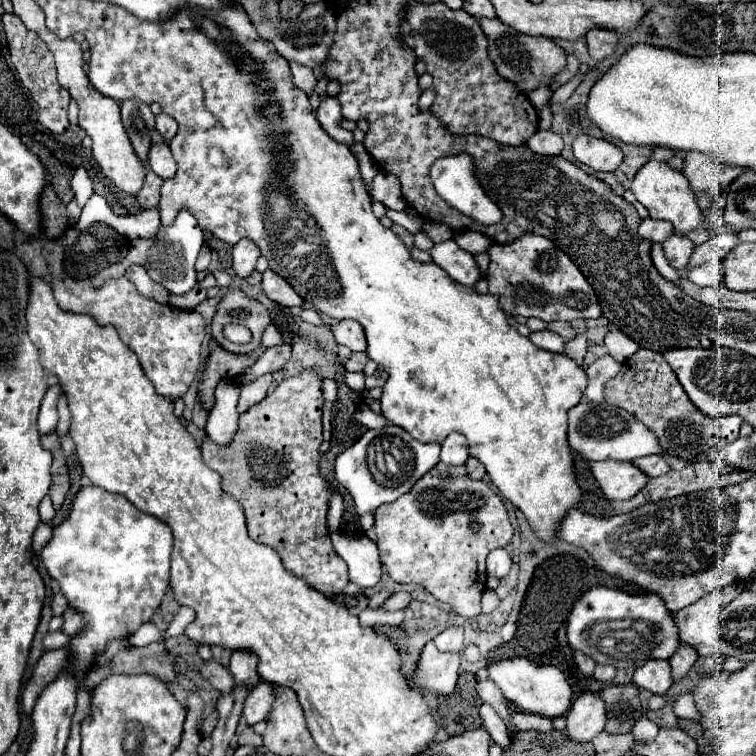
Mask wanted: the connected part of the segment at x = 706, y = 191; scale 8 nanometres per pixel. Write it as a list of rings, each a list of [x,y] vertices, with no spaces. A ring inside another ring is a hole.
[[[687,154],[683,168],[691,188],[697,194],[697,204],[705,212],[713,198],[723,192],[743,170],[739,166],[725,166],[725,162],[717,162],[717,158],[709,158],[709,154]]]

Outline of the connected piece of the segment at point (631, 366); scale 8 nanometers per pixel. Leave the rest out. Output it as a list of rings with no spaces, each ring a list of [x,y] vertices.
[[[643,348],[637,350],[627,362],[623,362],[621,372],[605,384],[605,400],[637,416],[637,420],[641,420],[657,434],[663,450],[667,454],[677,454],[679,458],[685,458],[685,450],[691,454],[703,454],[711,448],[733,442],[739,436],[739,426],[743,422],[739,416],[709,418],[701,414],[701,410],[689,402],[683,386],[677,382],[677,376],[663,360],[663,356]]]

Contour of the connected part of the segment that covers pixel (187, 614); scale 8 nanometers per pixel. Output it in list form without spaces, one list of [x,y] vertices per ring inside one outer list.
[[[180,607],[169,624],[168,630],[163,633],[163,638],[178,636],[183,633],[186,625],[195,620],[195,612],[188,607]]]

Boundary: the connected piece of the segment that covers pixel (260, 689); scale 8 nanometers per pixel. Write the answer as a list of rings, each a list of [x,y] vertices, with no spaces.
[[[261,682],[245,700],[243,704],[243,718],[249,726],[261,722],[267,718],[267,712],[271,710],[269,706],[273,704],[275,696],[273,696],[273,688],[269,682]]]

